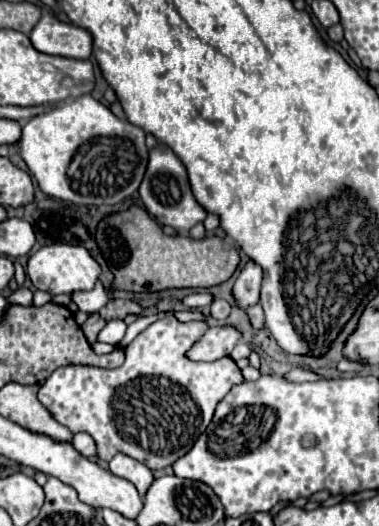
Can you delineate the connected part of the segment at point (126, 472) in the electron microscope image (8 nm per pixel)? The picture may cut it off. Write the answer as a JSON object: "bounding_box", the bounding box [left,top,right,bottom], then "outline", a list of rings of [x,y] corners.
{"bounding_box":[109,454,153,498],"outline":[[[117,454],[117,456],[109,462],[109,470],[111,470],[115,476],[131,482],[131,484],[137,488],[137,492],[139,492],[141,498],[145,496],[147,488],[149,488],[151,482],[153,482],[153,472],[151,472],[143,462],[137,462],[137,460],[133,460],[133,458],[125,456],[125,454]]]}

